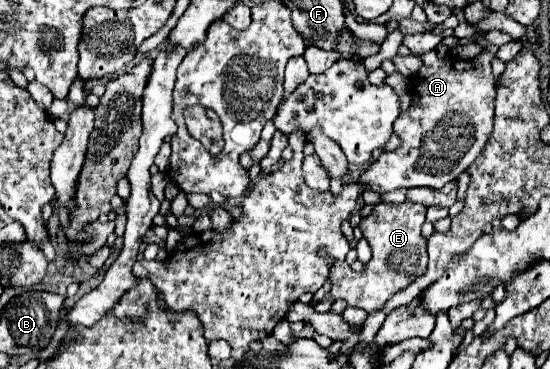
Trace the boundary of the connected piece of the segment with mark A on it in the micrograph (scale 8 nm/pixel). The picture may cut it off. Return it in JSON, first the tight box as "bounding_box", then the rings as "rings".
{"bounding_box":[359,50,495,194],"rings":[[[435,50],[421,56],[425,62],[423,68],[417,72],[413,80],[413,100],[405,114],[401,114],[393,128],[395,134],[401,138],[401,148],[395,152],[385,152],[379,160],[375,160],[361,176],[359,184],[363,190],[373,190],[377,194],[387,194],[397,188],[415,188],[415,186],[427,186],[427,188],[443,188],[447,182],[457,180],[461,172],[465,172],[475,158],[483,152],[491,128],[493,128],[493,110],[495,110],[495,78],[491,74],[491,60],[493,54],[481,52],[473,60],[439,60]]]}

